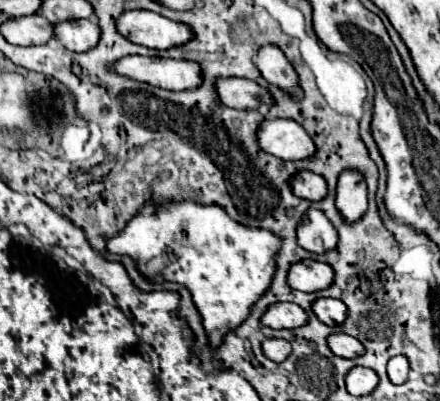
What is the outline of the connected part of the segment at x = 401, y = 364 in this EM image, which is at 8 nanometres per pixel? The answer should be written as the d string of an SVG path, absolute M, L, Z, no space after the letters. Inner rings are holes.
M397 355L397 357L389 359L387 375L389 375L391 383L395 383L395 385L405 383L407 381L407 373L409 373L409 361L403 355Z

